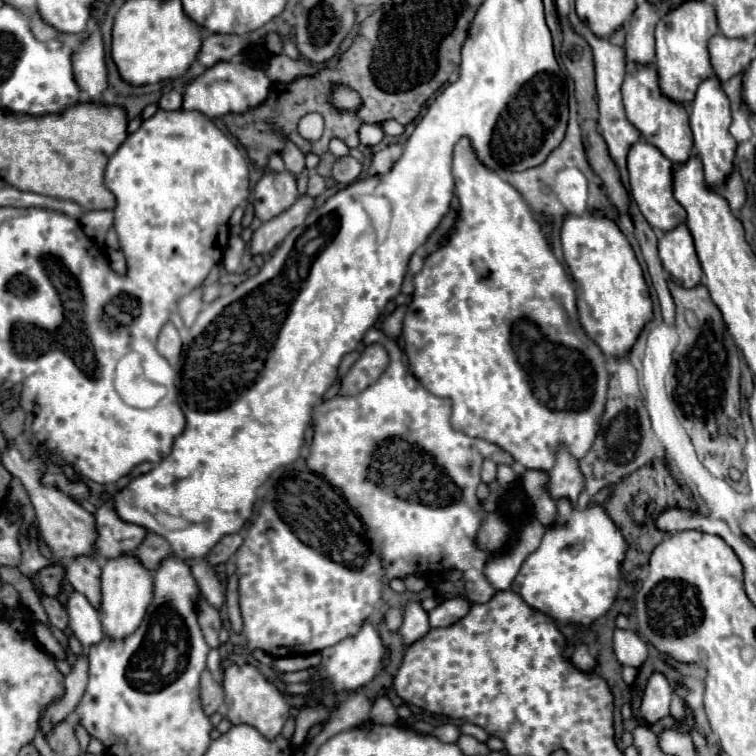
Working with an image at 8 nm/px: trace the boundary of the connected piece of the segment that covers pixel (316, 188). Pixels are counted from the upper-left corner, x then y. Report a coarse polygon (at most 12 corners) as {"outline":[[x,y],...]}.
{"outline":[[311,173],[307,193],[319,197],[325,191],[325,177]]}

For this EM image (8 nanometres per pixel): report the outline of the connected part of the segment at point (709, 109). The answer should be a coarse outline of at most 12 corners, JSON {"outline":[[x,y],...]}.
{"outline":[[713,73],[691,103],[693,149],[705,181],[733,171],[729,99]]}

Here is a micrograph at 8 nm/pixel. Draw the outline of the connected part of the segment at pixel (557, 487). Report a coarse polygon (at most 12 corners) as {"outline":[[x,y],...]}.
{"outline":[[559,451],[549,471],[553,499],[577,503],[585,481],[577,461]]}

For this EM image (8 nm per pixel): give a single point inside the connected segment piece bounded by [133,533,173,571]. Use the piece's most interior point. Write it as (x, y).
(153, 549)

